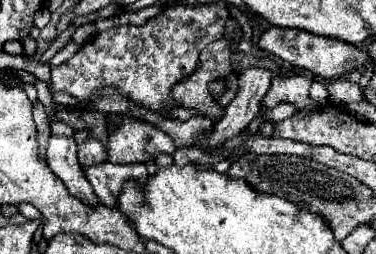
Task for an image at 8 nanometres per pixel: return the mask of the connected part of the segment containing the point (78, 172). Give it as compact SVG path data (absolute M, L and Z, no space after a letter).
M49 138L49 148L47 148L47 164L49 168L65 182L69 192L73 196L83 198L87 204L95 204L97 196L91 190L79 162L77 162L77 142L75 138Z

